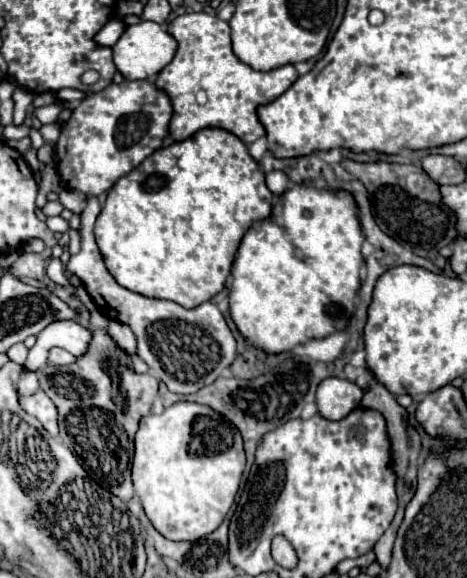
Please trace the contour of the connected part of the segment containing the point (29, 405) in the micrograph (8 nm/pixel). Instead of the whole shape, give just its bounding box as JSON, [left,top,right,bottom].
[20,392,58,436]

